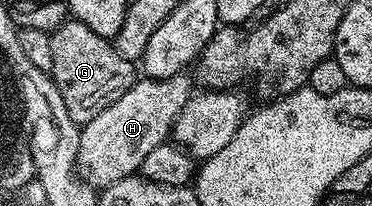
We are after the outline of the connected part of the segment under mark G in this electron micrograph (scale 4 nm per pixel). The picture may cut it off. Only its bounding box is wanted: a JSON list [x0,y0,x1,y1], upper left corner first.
[48,20,138,124]

